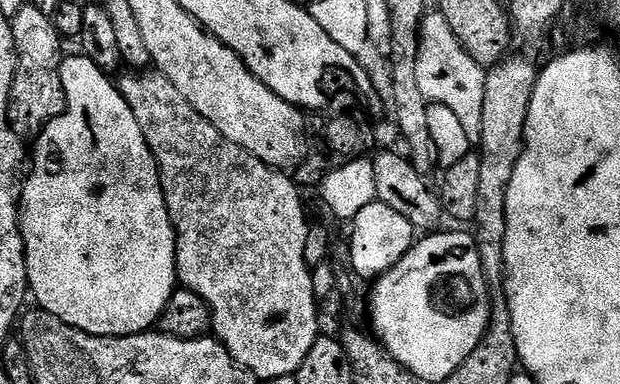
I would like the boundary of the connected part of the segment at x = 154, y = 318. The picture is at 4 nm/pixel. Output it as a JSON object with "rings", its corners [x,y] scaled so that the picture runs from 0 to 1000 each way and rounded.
{"rings":[[[132,141],[110,143],[95,177],[95,190],[105,224],[108,284],[92,307],[85,307],[85,318],[79,318],[63,365],[63,438],[56,448],[56,469],[50,469],[50,479],[37,474],[34,484],[31,596],[40,630],[44,745],[48,768],[63,789],[58,794],[68,810],[85,818],[85,828],[98,828],[98,839],[145,875],[213,875],[223,865],[245,862],[255,846],[256,820],[266,807],[285,747],[282,602],[276,586],[273,547],[266,536],[256,435],[240,391],[240,370],[234,370],[234,349],[227,349],[227,328],[221,328],[221,307],[215,307],[215,286],[208,286],[208,266],[202,266],[187,211],[174,190],[165,188],[142,146]]]}

